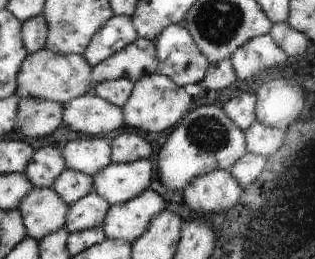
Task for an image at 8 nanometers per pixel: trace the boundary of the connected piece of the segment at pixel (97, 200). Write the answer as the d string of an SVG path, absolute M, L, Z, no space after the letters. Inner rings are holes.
M97 192L80 199L71 208L67 226L71 232L80 232L93 228L103 228L112 203L109 203Z

